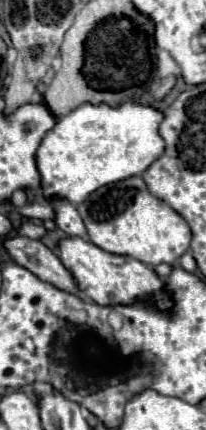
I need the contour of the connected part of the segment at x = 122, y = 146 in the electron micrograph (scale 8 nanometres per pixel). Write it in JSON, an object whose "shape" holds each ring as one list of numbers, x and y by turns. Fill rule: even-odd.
{"shape":[[137,101,121,103,119,107,109,107,107,103,91,105,85,103,71,111,69,115,57,119,53,131,49,131,37,149,37,167,41,173,41,195,51,199,55,195,65,197,69,203,79,205,83,203,95,189,123,181,133,175,143,175,153,161,157,161,165,153,165,141,159,137,159,123,161,111,151,105,141,105]]}

